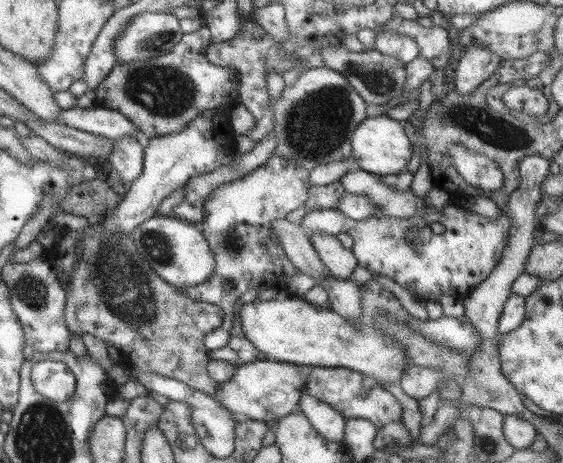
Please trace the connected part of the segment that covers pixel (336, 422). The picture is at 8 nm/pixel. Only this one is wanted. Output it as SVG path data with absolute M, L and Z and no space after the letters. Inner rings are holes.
M306 387L302 388L299 409L305 417L309 418L313 428L323 438L336 443L344 442L345 416L334 410L329 404L323 403L323 400L310 396L306 391Z

